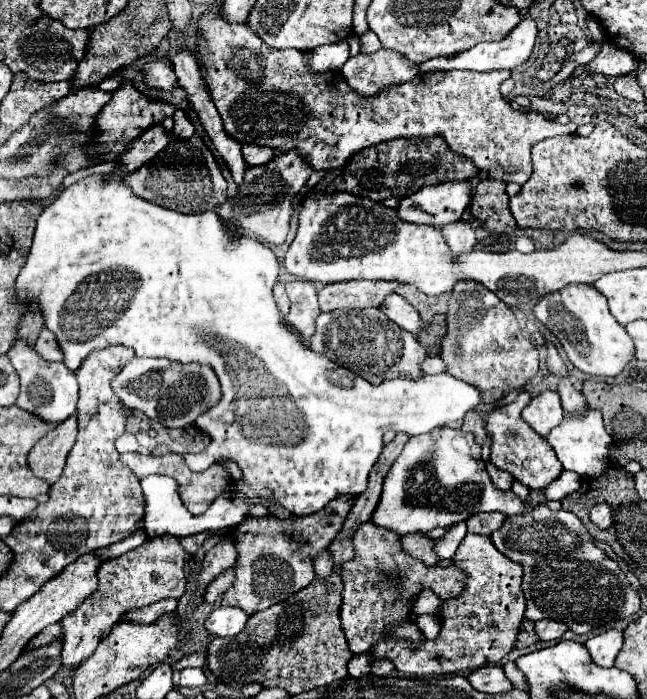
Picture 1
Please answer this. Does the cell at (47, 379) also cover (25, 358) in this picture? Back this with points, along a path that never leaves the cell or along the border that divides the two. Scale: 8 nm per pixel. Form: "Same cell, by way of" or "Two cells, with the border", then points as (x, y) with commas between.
Same cell, by way of (37, 369)

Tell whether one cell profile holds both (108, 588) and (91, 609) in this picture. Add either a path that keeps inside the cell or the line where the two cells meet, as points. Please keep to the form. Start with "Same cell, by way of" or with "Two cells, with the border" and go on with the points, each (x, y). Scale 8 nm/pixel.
Same cell, by way of (94, 613)

